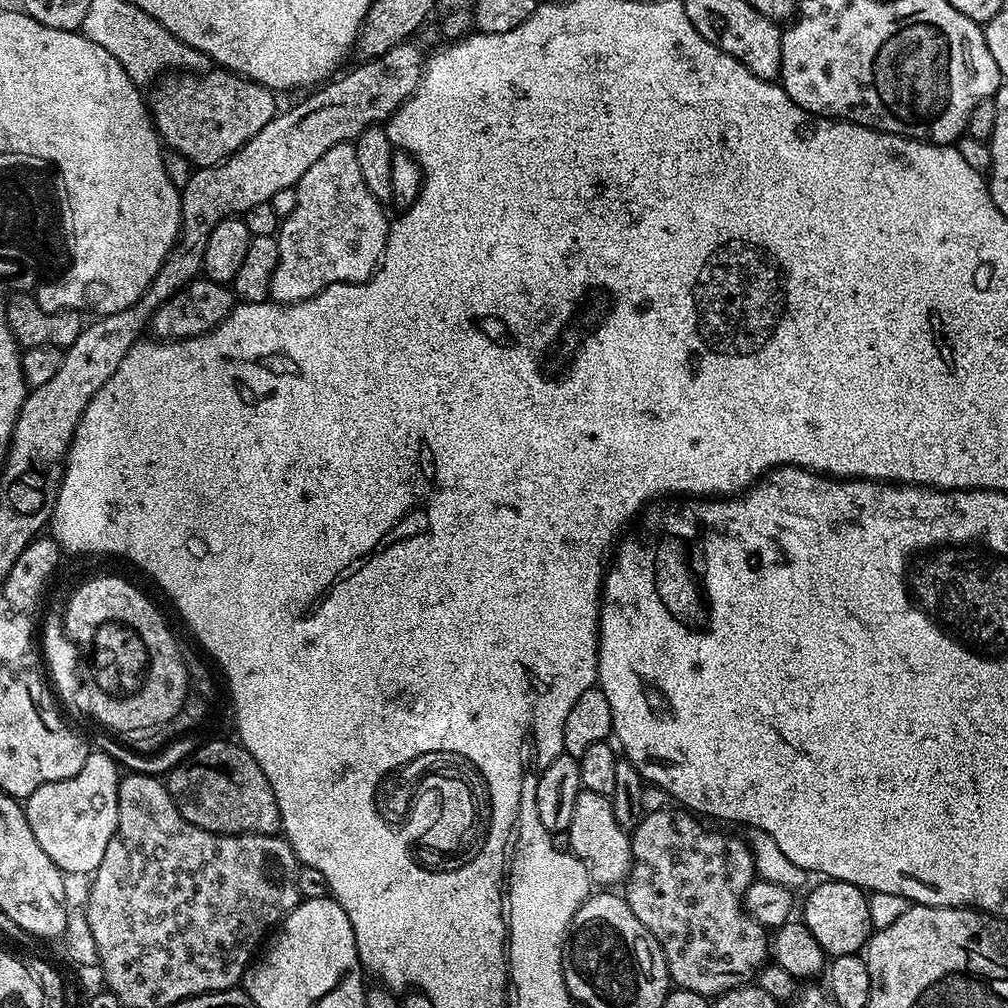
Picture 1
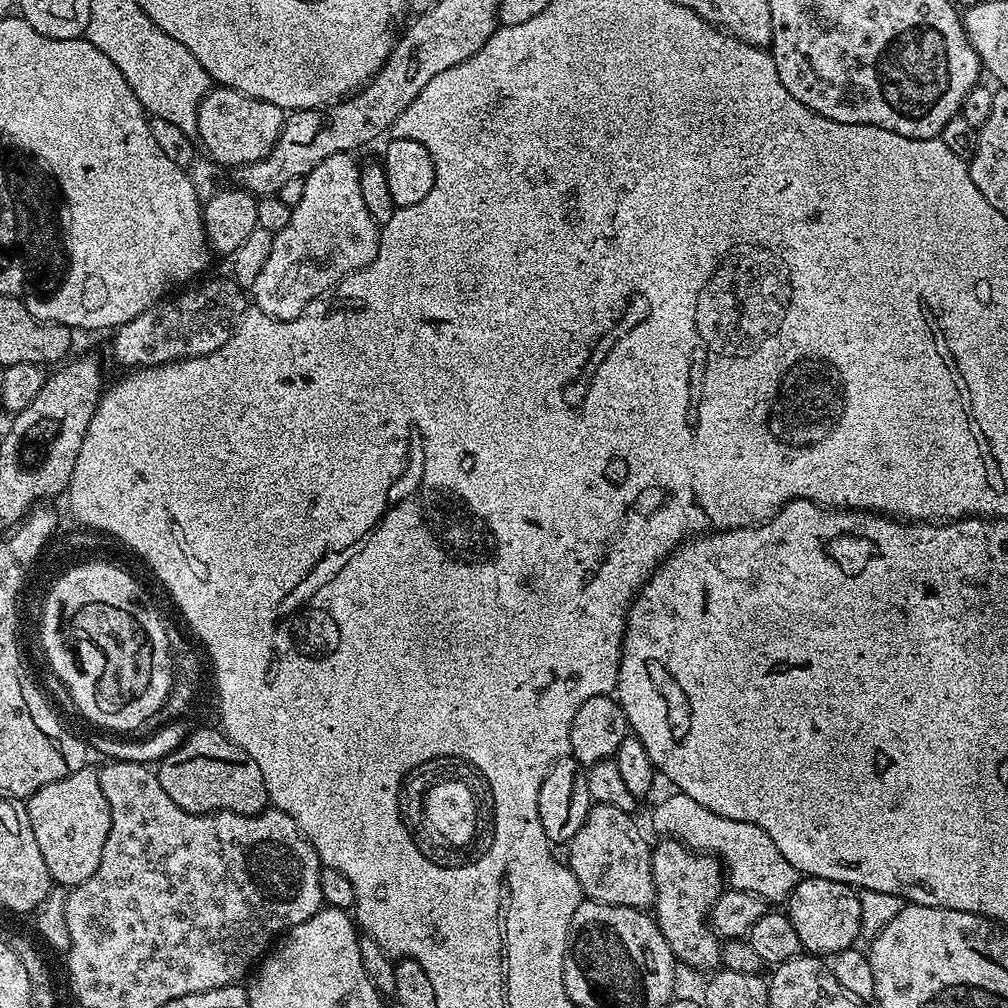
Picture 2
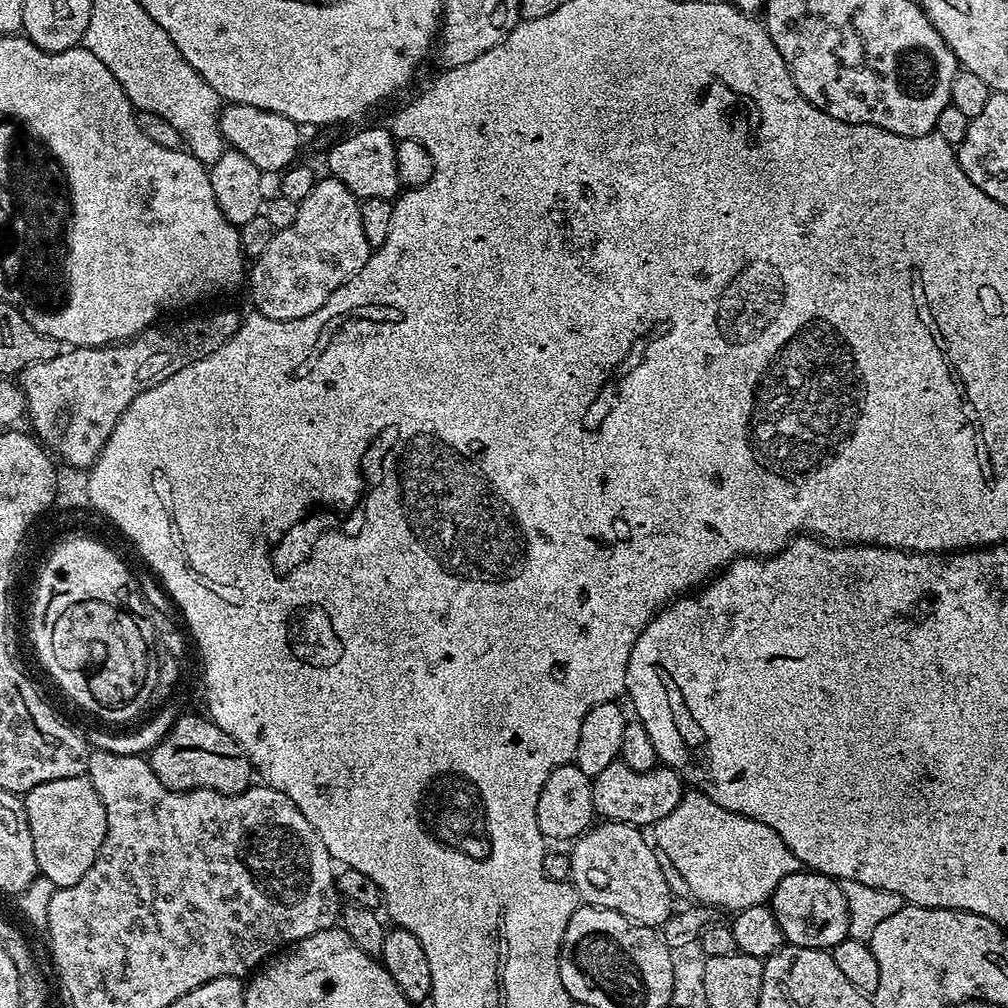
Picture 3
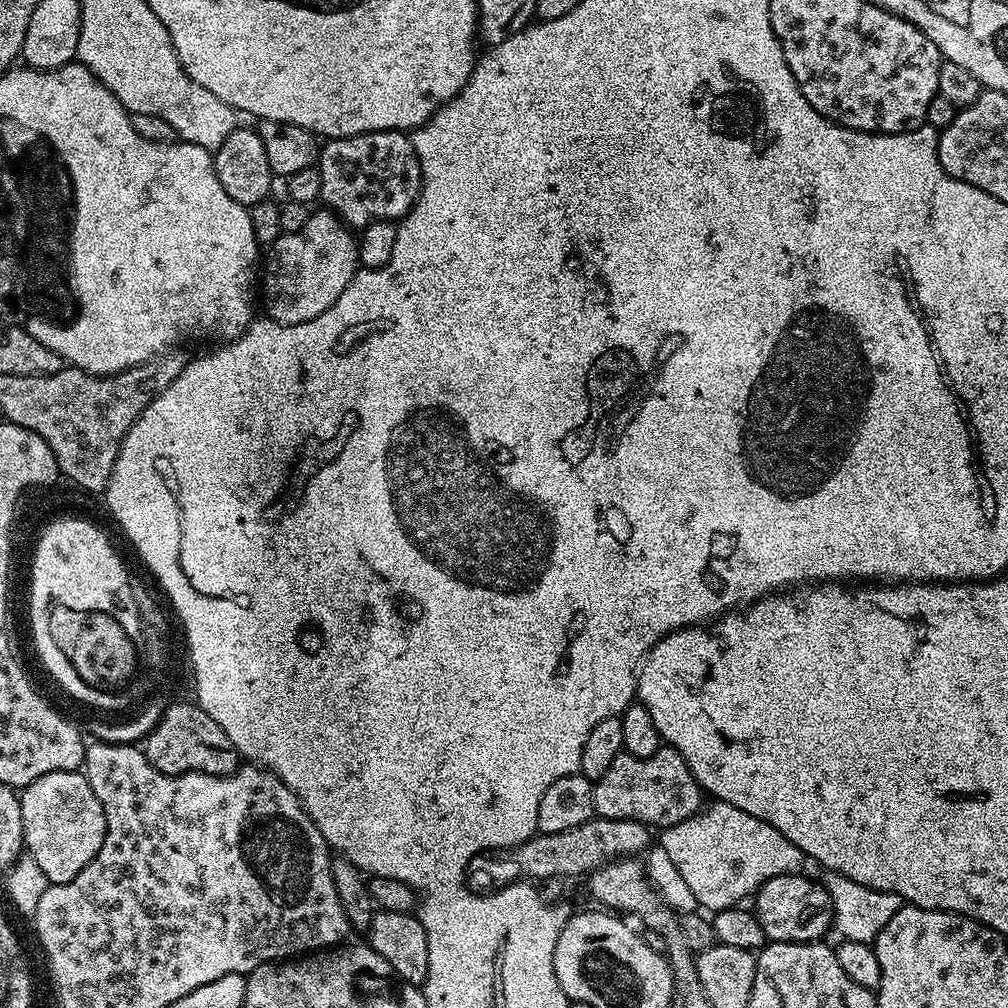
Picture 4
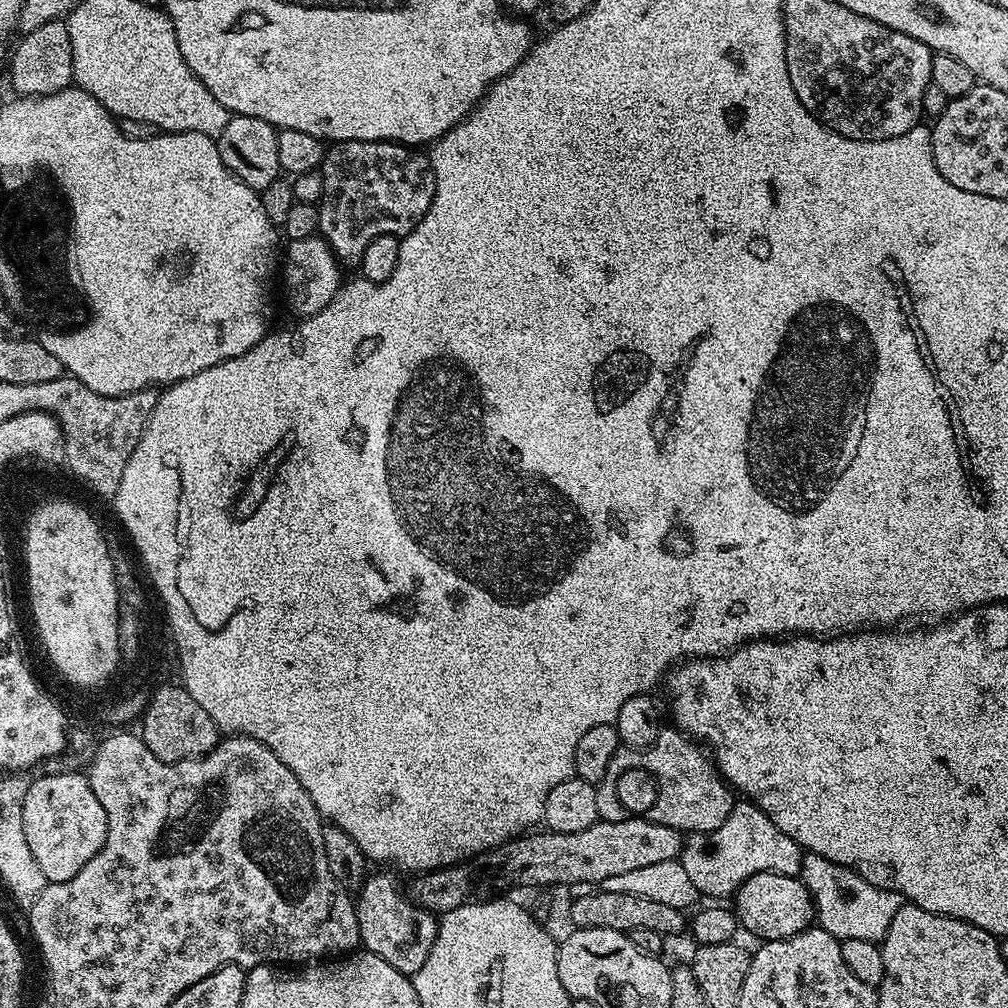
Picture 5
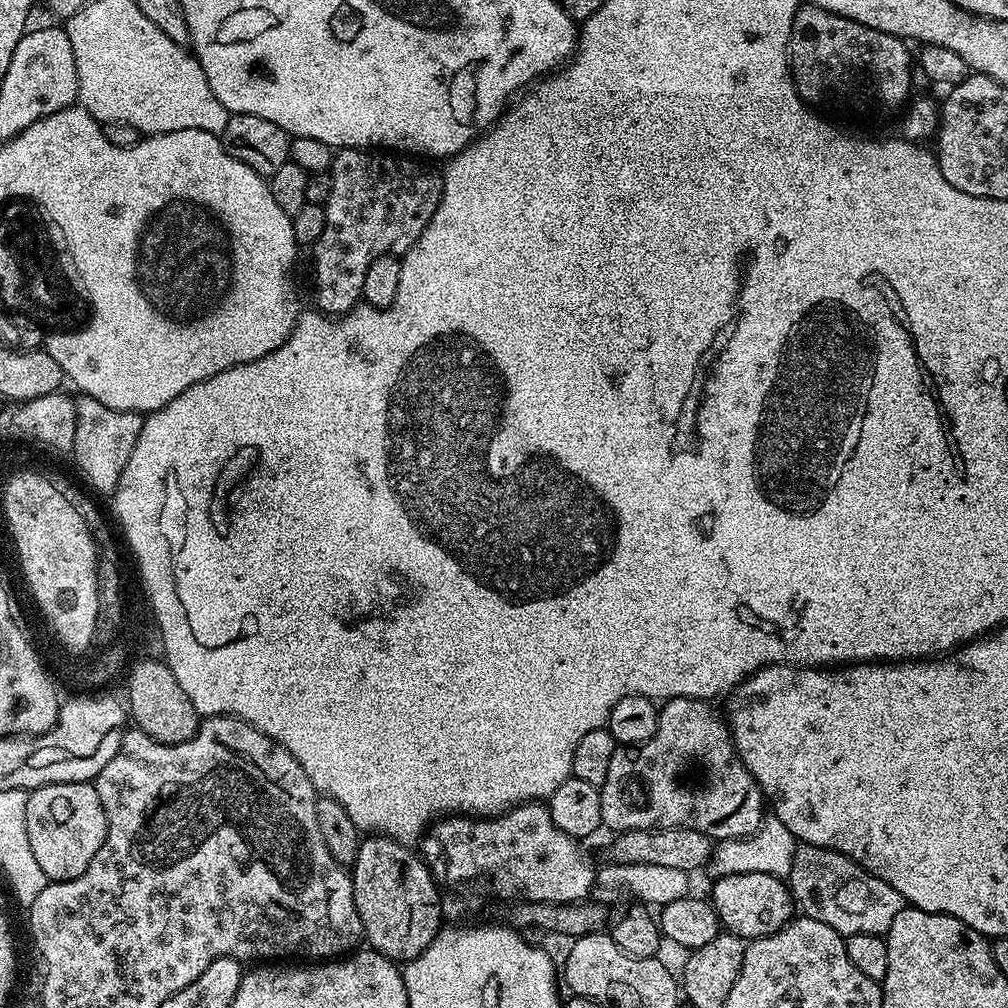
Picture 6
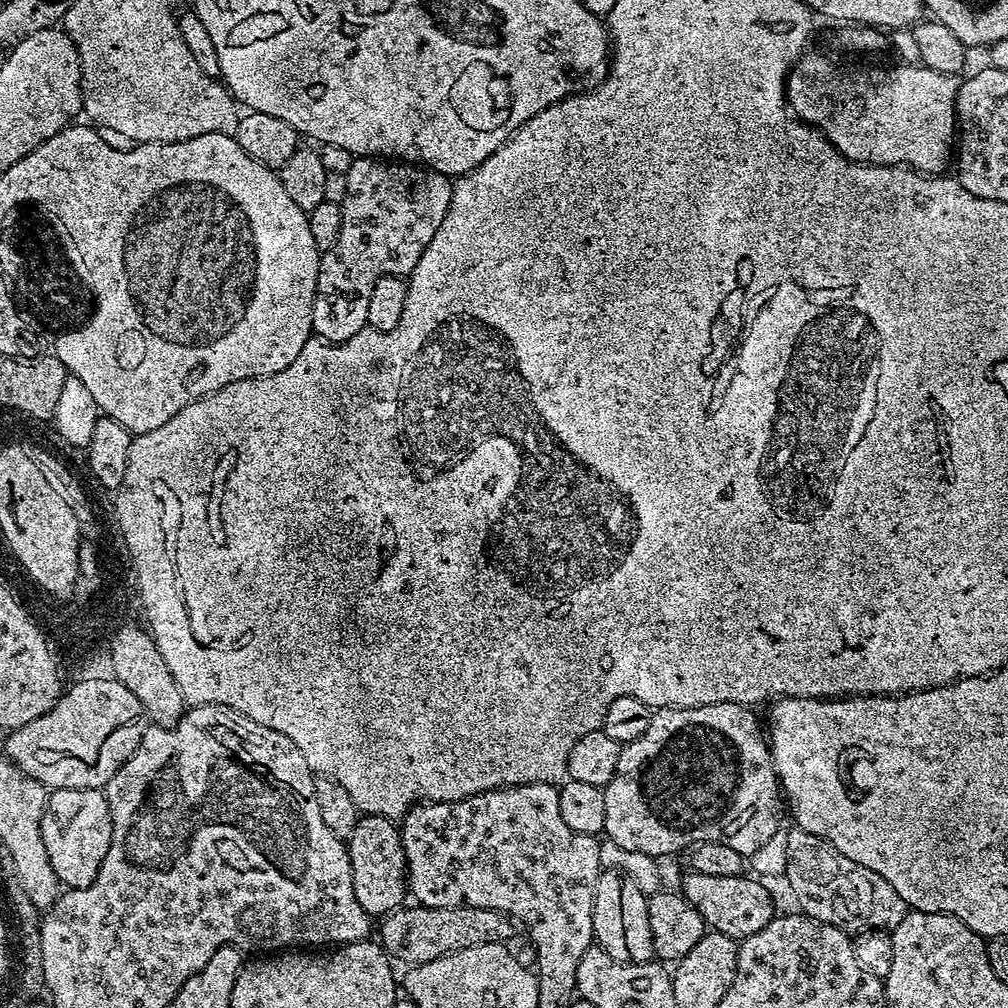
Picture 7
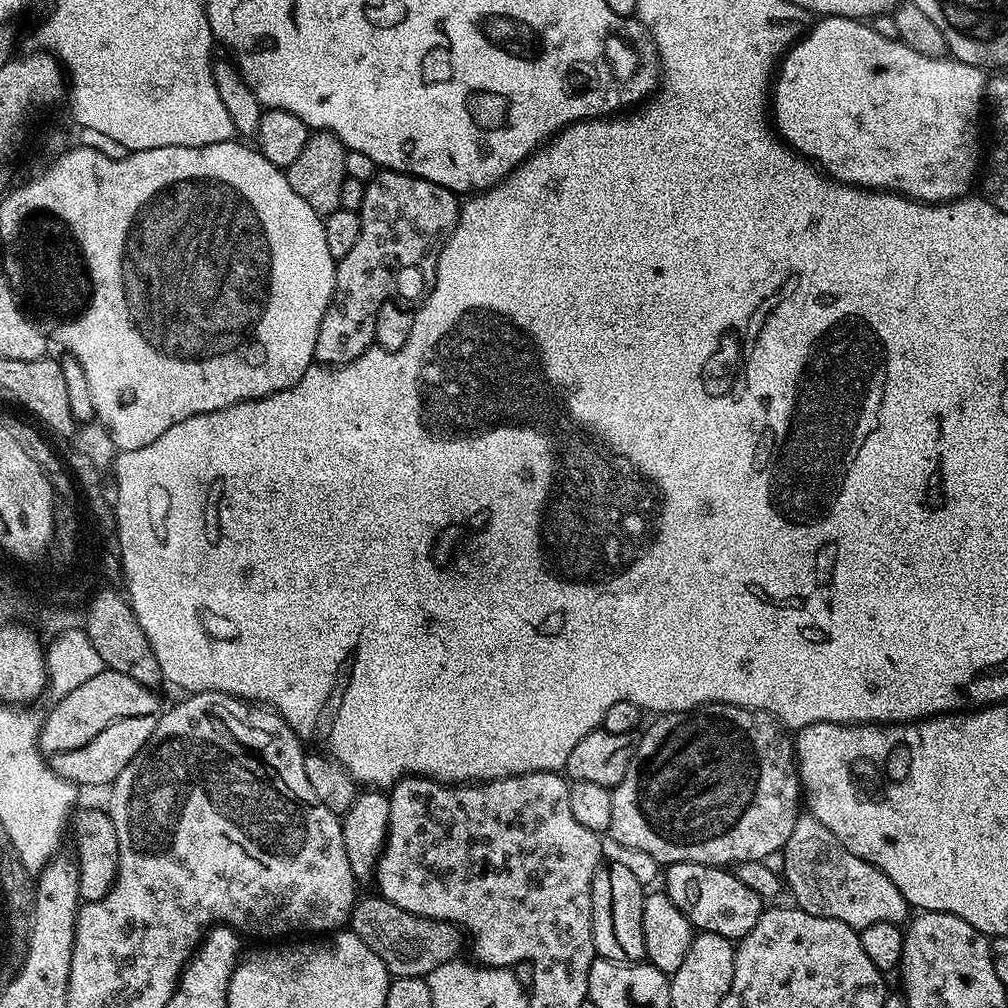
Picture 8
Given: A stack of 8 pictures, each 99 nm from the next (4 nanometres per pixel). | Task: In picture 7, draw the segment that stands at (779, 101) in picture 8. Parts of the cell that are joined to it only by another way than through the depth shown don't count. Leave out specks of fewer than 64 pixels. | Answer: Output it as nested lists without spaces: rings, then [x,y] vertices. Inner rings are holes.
[[[809,51],[792,65],[786,91],[792,115],[817,128],[822,135],[848,160],[856,164],[903,164],[921,174],[940,174],[949,167],[954,156],[956,127],[955,76],[938,74],[934,70],[914,64],[900,64],[888,68],[880,77],[872,72],[843,72],[828,56]]]

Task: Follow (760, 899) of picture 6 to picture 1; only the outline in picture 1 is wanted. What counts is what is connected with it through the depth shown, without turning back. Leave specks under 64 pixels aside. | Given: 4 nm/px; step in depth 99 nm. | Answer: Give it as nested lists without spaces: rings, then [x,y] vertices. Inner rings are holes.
[[[824,878],[819,882],[821,884],[812,884],[807,889],[809,892],[804,900],[802,923],[810,930],[810,934],[814,934],[818,946],[822,946],[822,950],[829,957],[859,953],[867,945],[874,931],[870,922],[868,892],[841,880]]]

